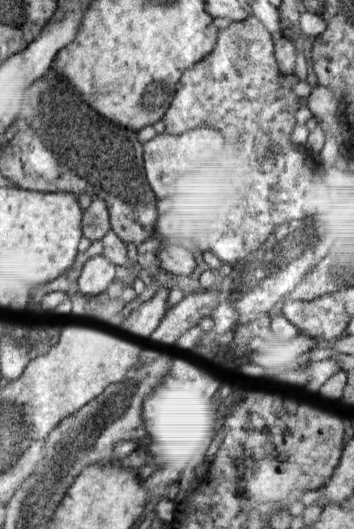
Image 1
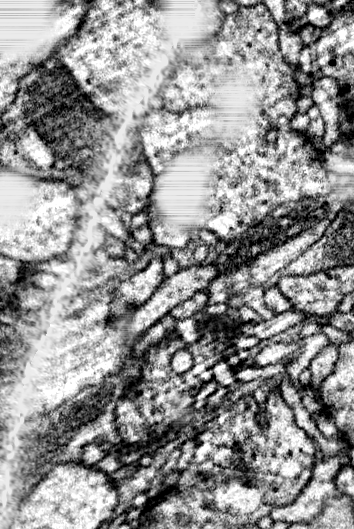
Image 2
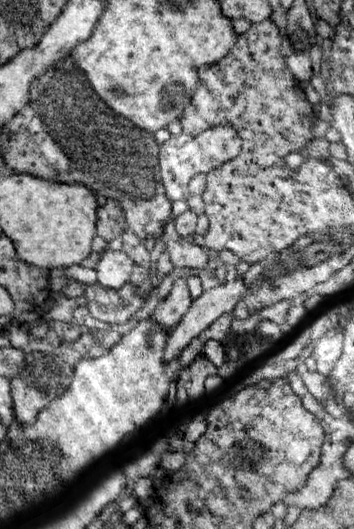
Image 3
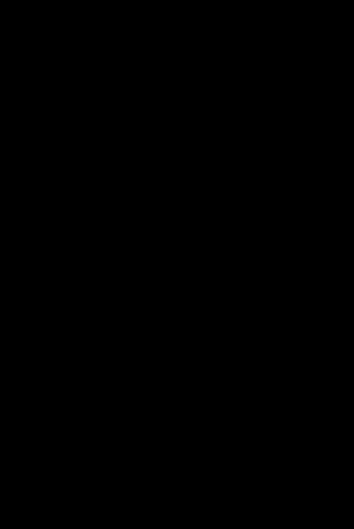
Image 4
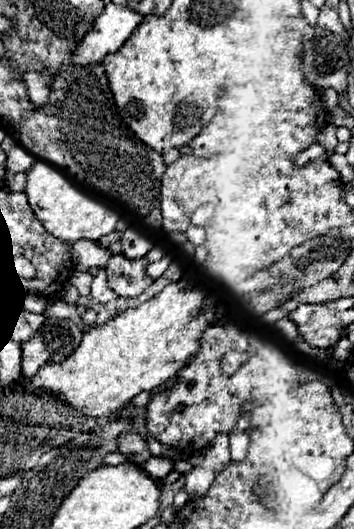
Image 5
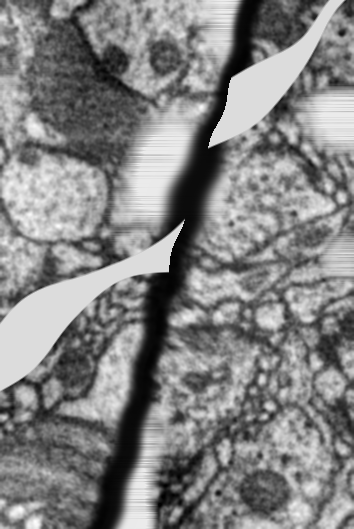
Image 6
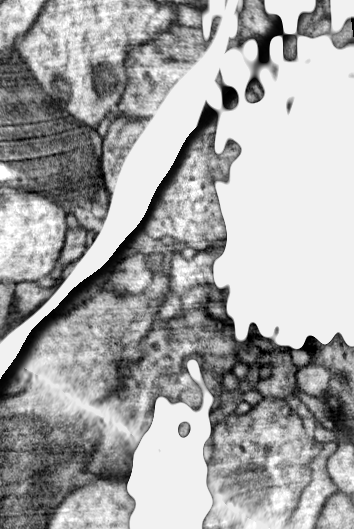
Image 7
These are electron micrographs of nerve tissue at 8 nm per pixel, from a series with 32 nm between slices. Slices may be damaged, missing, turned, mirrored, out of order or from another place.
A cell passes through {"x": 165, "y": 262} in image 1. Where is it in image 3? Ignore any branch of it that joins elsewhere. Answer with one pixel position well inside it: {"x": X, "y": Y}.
{"x": 183, "y": 255}

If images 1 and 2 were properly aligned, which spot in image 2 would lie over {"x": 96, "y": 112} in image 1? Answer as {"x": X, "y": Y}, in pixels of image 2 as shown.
{"x": 93, "y": 108}

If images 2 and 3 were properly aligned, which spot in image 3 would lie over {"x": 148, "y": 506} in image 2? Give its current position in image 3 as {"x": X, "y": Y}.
{"x": 155, "y": 493}

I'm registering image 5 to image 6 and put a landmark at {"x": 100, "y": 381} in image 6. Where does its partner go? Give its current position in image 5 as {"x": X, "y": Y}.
{"x": 81, "y": 353}

